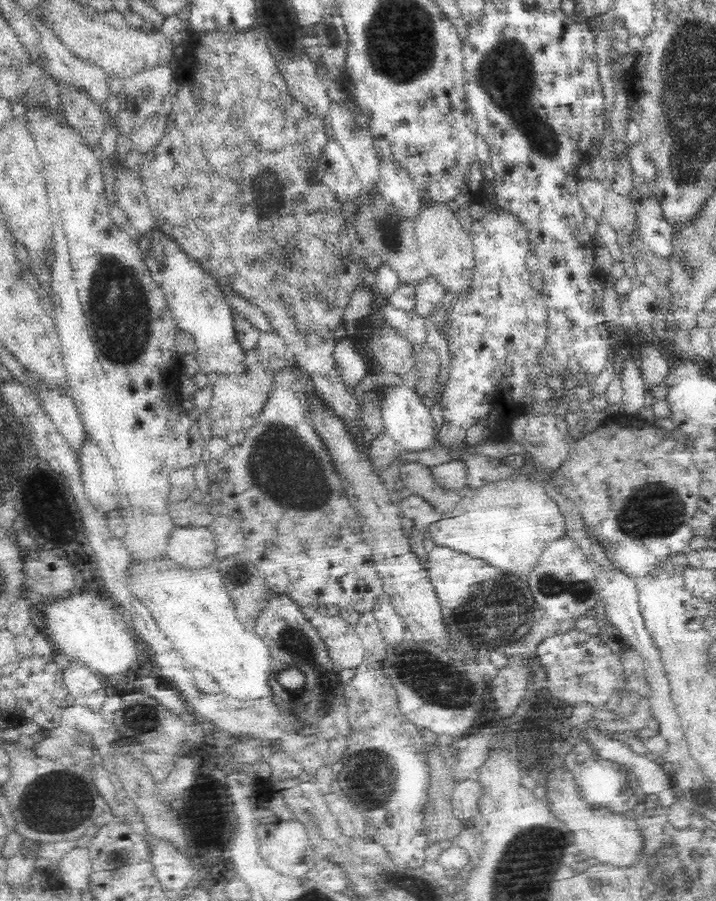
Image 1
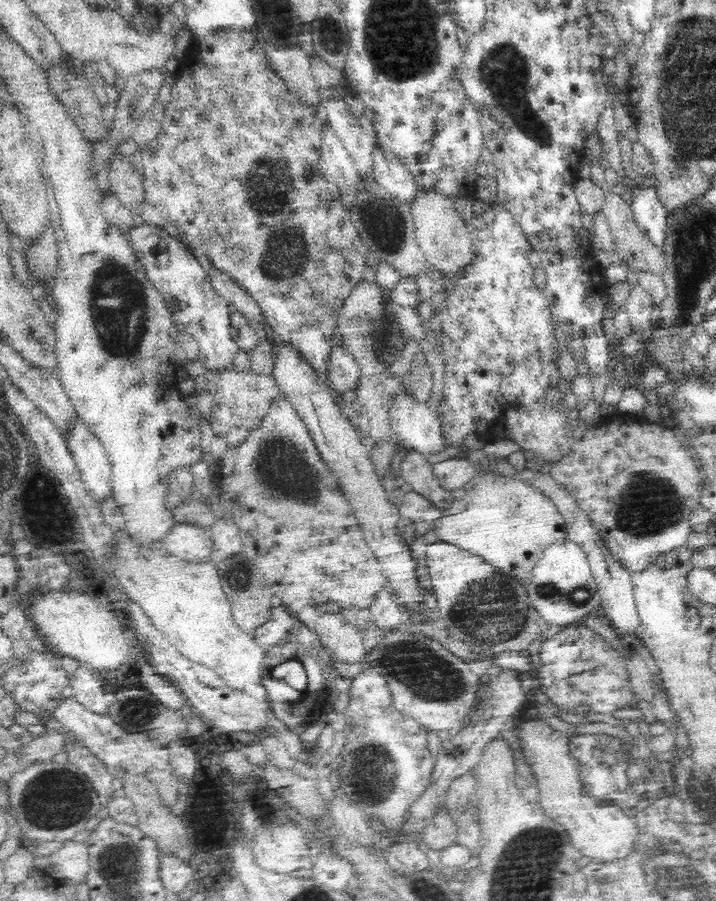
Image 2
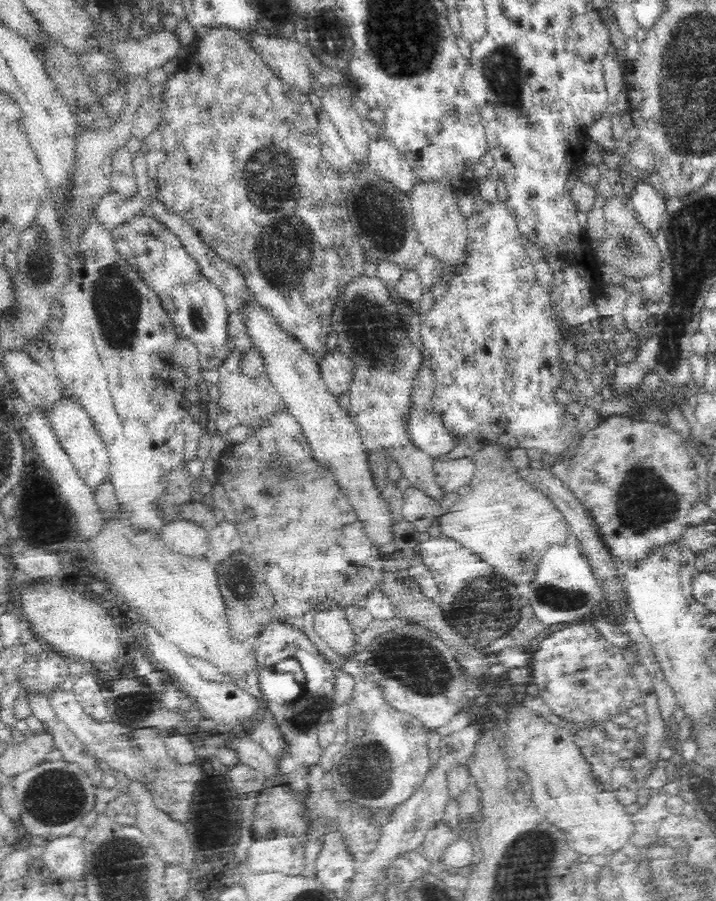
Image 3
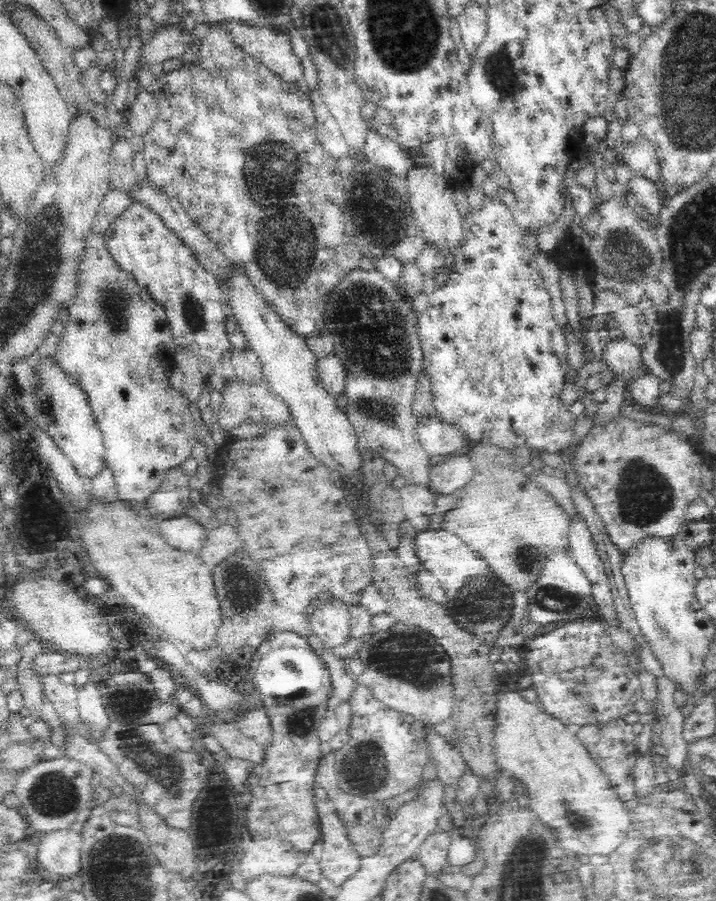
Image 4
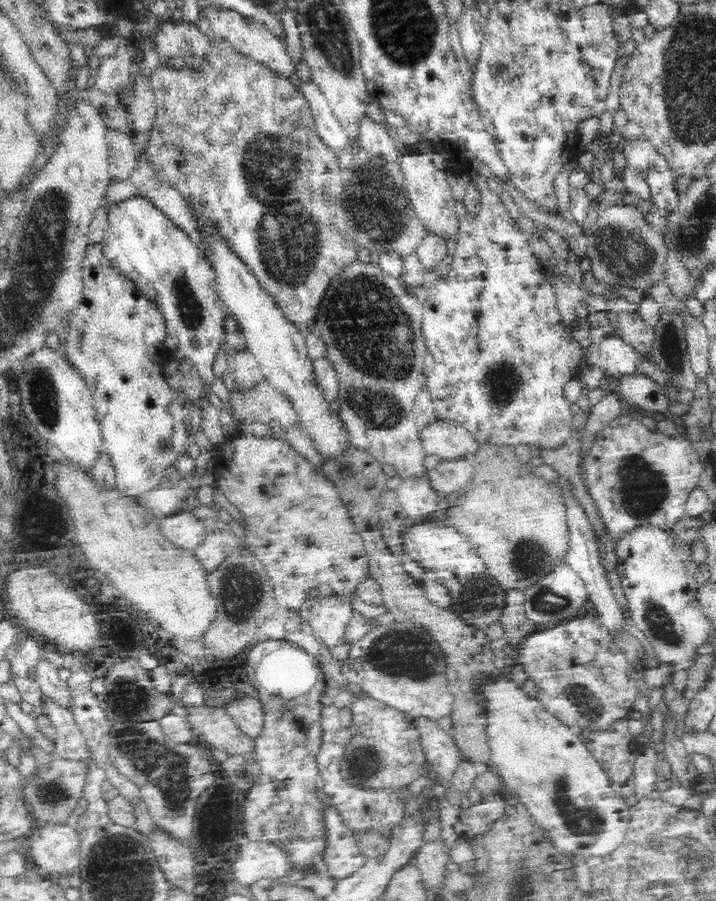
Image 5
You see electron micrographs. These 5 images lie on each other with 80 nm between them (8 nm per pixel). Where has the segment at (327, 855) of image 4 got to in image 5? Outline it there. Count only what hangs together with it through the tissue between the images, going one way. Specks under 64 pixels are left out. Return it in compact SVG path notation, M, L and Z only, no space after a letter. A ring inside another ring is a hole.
M334 806L323 809L323 821L326 830L326 844L318 864L326 874L330 875L330 878L338 882L354 875L364 864L365 857L360 854L360 849L354 839L355 832L344 825L343 818Z

